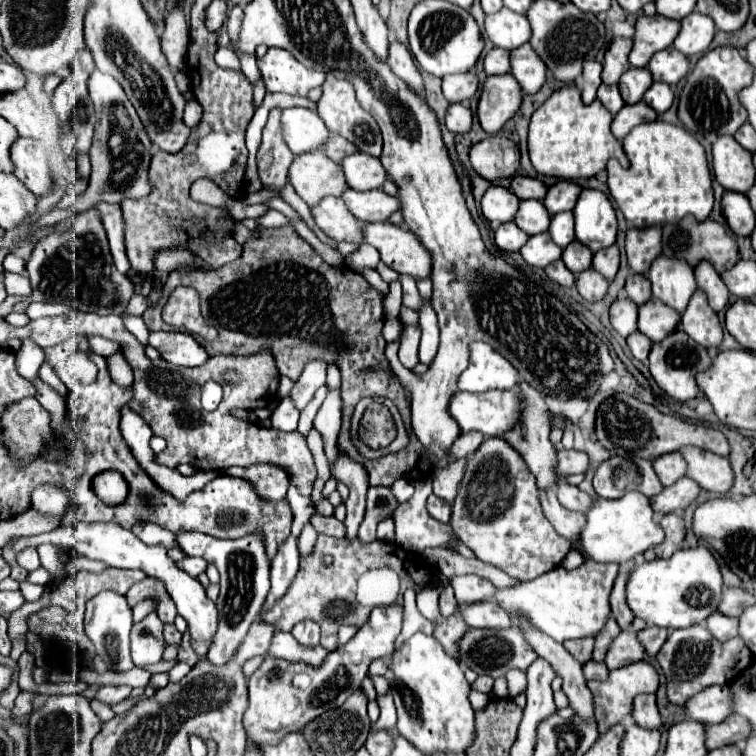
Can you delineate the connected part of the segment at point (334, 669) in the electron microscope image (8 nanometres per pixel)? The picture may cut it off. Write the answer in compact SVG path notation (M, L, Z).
M402 606L374 608L370 622L362 626L348 644L328 654L320 668L312 668L306 662L286 662L282 658L266 656L260 668L250 676L250 706L244 712L244 730L248 740L256 748L274 746L286 734L300 732L308 722L324 714L326 710L338 708L346 698L360 688L368 674L368 666L376 658L386 658L394 650L394 640L402 628Z

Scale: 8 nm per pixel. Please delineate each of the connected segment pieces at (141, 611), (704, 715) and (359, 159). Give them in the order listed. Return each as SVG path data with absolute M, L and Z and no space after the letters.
M146 598L146 600L138 602L138 604L134 606L134 622L140 622L140 620L142 620L144 616L148 616L154 608L156 608L156 604L154 604L152 598Z
M710 686L702 690L700 694L692 696L686 704L686 716L694 718L698 722L718 724L724 722L732 710L730 710L730 686Z
M356 152L342 160L346 182L354 190L376 190L382 188L388 174L378 158Z

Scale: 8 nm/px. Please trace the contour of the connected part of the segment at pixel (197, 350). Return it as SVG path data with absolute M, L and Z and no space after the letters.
M152 332L150 346L154 346L160 356L176 366L200 366L210 356L188 332Z

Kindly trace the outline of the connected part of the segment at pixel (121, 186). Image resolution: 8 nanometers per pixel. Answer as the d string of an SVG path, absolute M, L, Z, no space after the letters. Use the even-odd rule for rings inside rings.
M94 70L88 80L90 98L96 108L98 126L94 128L94 142L90 146L90 160L92 160L92 174L90 184L84 194L78 196L74 202L74 210L80 214L84 210L94 208L98 202L120 202L122 198L142 198L150 192L148 184L148 168L152 158L152 142L146 136L146 130L126 98L122 86L110 76L100 70Z

